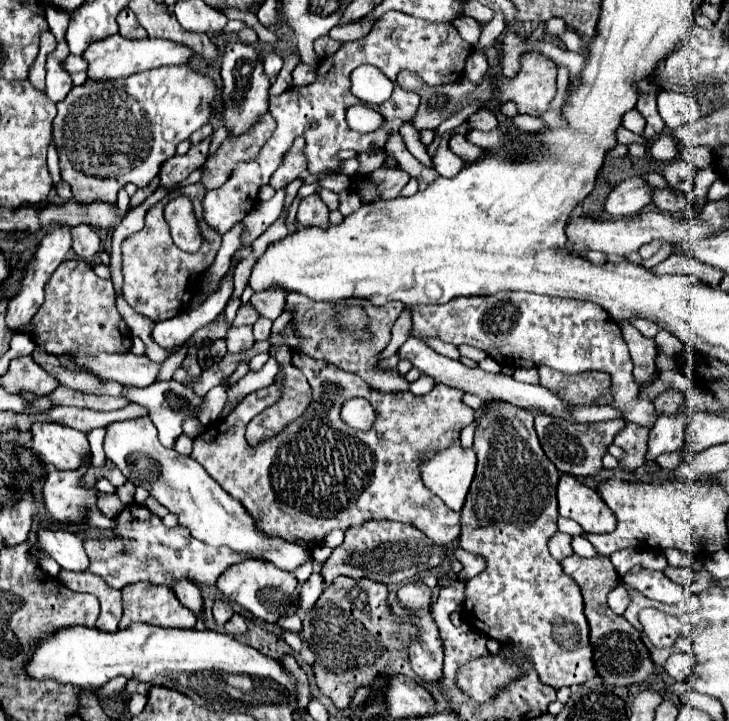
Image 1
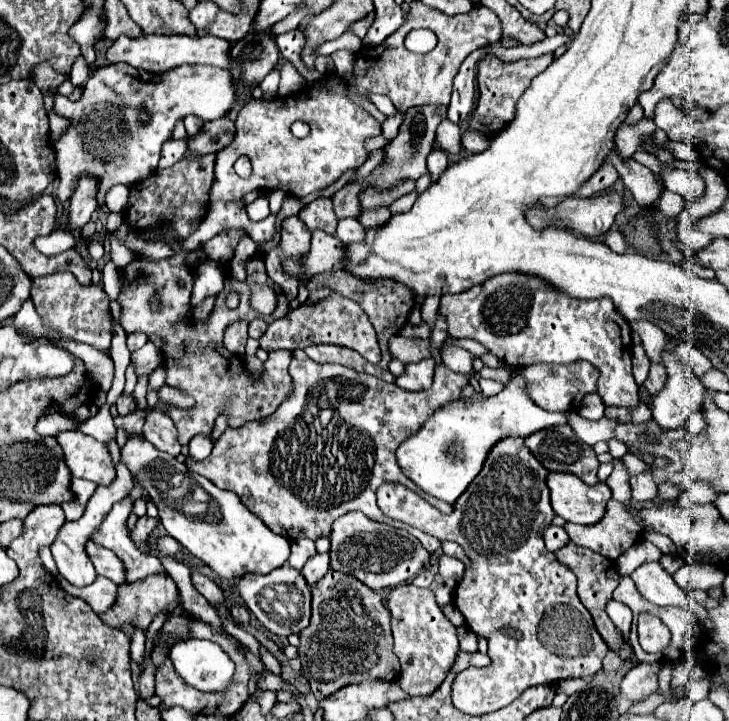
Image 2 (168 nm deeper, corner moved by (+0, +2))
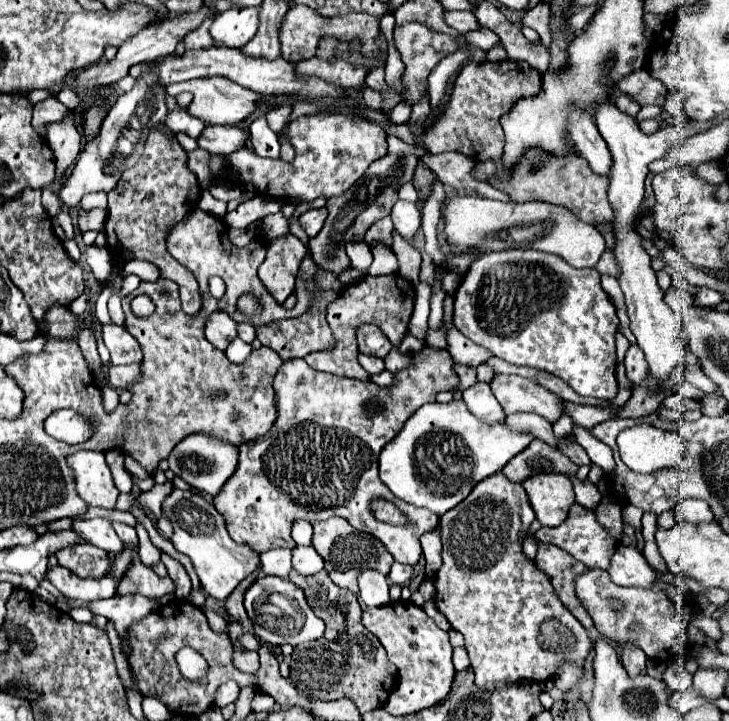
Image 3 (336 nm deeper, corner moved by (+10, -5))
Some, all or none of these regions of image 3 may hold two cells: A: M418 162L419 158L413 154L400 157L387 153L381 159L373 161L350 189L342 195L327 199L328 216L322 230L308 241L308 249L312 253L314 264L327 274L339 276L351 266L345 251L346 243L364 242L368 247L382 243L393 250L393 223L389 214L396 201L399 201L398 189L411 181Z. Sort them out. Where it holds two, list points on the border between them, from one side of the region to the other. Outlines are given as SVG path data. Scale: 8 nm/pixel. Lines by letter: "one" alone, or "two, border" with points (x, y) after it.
A: two, border (388, 216), (384, 216), (372, 224), (365, 231), (363, 241)

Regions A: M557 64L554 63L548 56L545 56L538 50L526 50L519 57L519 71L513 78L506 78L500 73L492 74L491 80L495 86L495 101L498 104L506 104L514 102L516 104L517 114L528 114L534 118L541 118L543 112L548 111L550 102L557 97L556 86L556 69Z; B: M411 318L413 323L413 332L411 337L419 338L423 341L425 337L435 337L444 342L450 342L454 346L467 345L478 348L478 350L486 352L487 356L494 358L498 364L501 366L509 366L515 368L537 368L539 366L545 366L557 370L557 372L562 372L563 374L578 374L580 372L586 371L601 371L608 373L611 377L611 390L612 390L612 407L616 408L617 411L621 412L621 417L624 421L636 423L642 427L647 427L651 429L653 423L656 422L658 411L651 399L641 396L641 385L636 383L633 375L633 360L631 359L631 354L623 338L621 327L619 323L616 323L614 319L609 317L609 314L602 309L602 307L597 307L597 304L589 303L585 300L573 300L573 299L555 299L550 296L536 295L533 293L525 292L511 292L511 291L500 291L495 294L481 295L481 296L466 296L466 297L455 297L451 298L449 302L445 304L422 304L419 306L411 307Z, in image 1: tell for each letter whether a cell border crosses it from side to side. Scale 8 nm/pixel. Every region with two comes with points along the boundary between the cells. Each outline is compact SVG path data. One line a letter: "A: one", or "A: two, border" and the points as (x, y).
A: one
B: one

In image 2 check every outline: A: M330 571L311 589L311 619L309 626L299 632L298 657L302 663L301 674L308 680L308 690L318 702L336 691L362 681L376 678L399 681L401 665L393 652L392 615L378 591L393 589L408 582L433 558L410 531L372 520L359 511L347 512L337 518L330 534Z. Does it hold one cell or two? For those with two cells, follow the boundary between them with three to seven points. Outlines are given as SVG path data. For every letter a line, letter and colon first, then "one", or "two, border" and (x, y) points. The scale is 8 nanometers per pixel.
A: two, border (331, 569), (348, 573), (377, 591)

